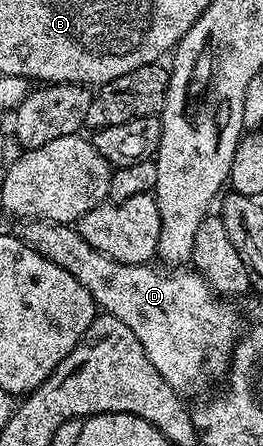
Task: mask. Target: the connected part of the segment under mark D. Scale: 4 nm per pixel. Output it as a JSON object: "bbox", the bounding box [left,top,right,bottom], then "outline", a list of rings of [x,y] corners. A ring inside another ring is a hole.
{"bbox":[18,220,241,394],"outline":[[[25,220],[18,226],[19,239],[49,258],[49,262],[61,266],[61,270],[69,270],[106,315],[121,318],[137,334],[137,342],[141,342],[149,362],[157,366],[157,374],[180,394],[228,375],[231,355],[241,339],[239,316],[198,272],[183,266],[164,270],[151,264],[117,262],[89,246],[78,227],[69,224]]]}

